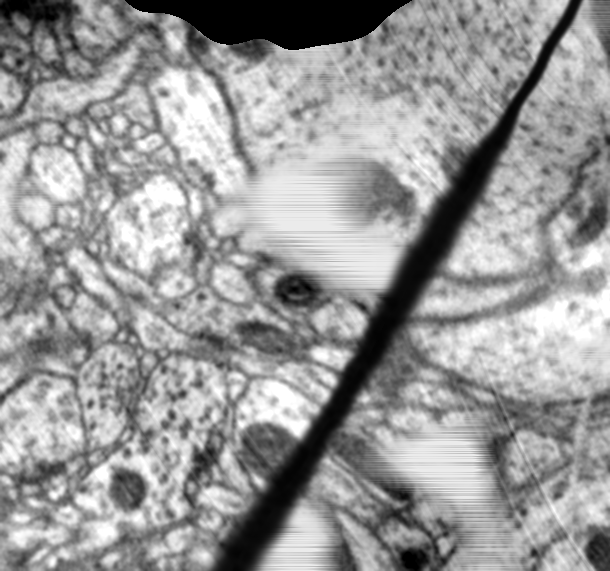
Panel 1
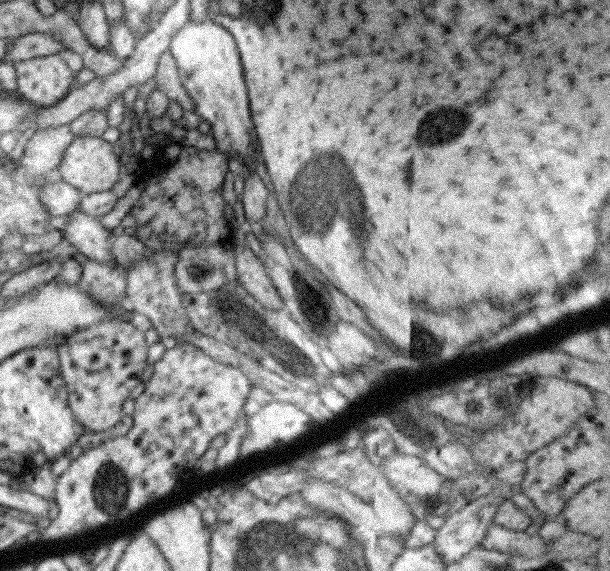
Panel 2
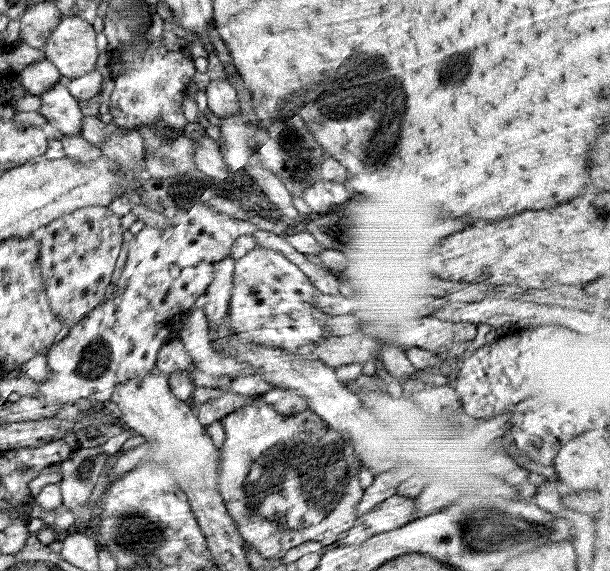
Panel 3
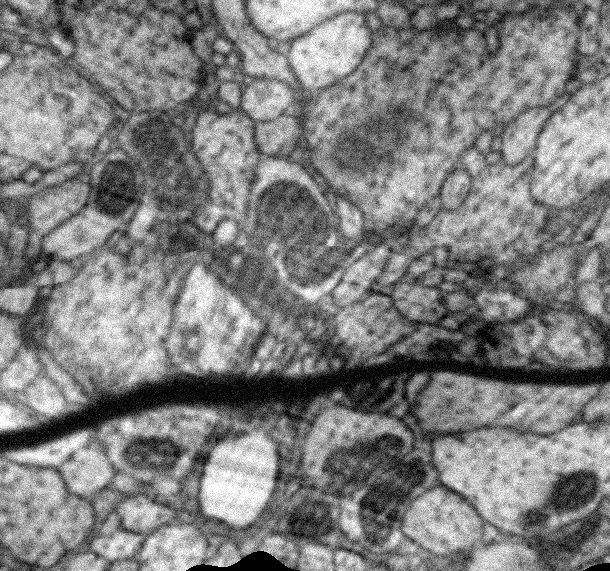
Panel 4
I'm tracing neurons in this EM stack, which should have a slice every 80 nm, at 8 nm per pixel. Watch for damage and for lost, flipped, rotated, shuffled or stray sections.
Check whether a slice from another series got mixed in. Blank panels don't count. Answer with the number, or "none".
4

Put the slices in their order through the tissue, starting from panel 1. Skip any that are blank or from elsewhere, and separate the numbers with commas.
1, 2, 3

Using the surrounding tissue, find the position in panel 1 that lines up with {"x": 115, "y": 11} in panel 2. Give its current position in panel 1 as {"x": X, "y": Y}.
{"x": 62, "y": 22}

